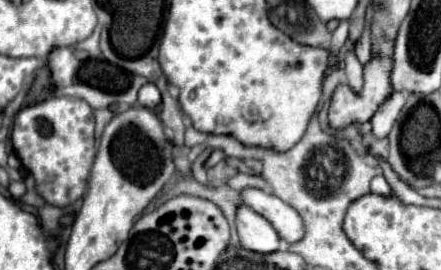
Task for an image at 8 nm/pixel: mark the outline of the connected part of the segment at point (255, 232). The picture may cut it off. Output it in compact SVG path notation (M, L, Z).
M242 206L238 210L238 236L240 246L258 254L270 254L280 250L280 236L272 228L272 224L256 214L254 210L248 210L248 206Z

